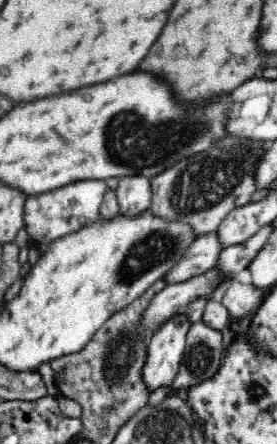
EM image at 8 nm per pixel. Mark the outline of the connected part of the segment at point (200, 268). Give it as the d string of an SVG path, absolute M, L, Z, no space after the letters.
M216 231L203 233L193 240L183 257L165 275L167 284L177 284L205 274L216 267L217 258L223 249Z

